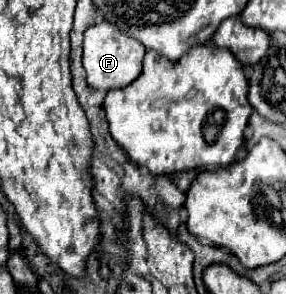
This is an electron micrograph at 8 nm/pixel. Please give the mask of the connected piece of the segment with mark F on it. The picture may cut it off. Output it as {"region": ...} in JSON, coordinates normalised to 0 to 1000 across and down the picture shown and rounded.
{"region":[[[374,68],[311,88],[297,102],[297,136],[290,136],[290,231],[304,245],[304,286],[360,313],[451,293],[493,252],[493,211],[507,177],[514,170],[507,156],[493,156],[493,143],[444,122]]]}

